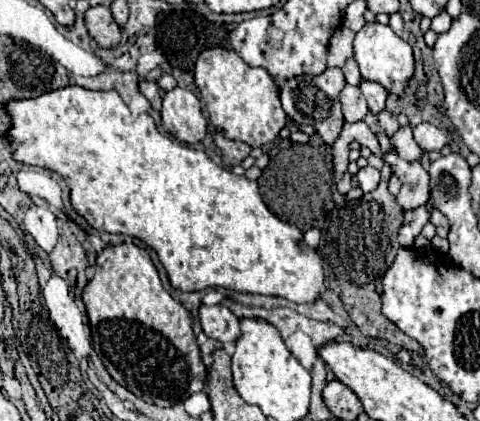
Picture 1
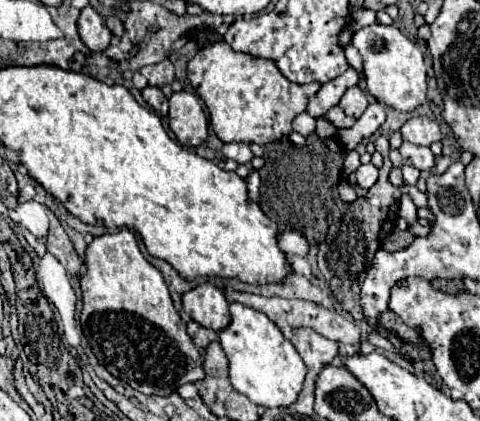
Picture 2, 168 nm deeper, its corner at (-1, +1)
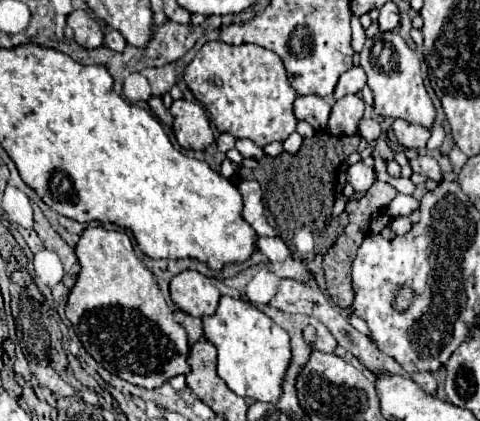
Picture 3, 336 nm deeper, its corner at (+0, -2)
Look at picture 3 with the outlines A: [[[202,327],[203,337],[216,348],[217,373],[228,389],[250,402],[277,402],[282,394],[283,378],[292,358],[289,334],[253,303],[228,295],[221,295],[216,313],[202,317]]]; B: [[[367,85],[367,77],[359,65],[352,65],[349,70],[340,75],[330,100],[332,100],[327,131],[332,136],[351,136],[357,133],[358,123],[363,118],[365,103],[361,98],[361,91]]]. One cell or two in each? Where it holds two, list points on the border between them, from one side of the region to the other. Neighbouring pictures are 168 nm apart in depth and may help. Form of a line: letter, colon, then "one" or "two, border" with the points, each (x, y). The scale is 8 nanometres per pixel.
A: one
B: two, border (359, 94), (357, 92), (347, 93), (332, 101)

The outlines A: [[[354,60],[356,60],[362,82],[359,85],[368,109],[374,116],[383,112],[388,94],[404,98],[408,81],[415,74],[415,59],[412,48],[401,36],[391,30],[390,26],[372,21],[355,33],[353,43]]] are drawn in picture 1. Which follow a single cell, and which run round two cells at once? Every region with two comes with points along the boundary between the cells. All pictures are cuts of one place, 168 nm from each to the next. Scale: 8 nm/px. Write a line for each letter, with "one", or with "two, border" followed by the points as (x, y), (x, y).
A: two, border (363, 79), (378, 83), (388, 93)

